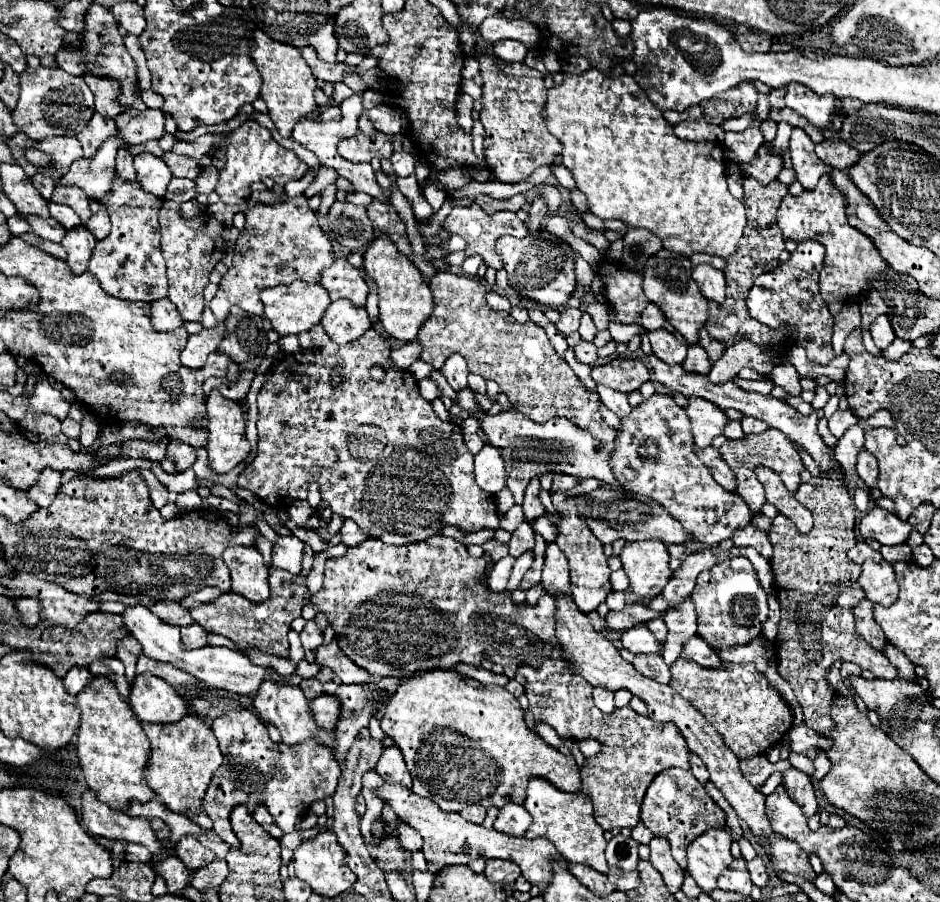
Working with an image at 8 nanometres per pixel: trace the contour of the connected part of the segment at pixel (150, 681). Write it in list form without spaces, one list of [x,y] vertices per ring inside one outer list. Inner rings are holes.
[[[140,674],[130,688],[130,708],[140,722],[178,722],[188,712],[186,702],[162,678]]]

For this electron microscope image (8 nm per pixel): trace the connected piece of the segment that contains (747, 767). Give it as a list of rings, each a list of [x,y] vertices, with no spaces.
[[[754,756],[754,758],[750,758],[750,760],[740,760],[740,770],[742,770],[742,774],[744,774],[756,788],[760,788],[770,774],[776,771],[782,773],[789,768],[791,768],[791,765],[788,759],[779,760],[776,763],[768,762],[766,756]]]

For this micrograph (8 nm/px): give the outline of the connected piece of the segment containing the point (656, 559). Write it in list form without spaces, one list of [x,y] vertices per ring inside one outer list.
[[[660,540],[628,542],[620,554],[622,568],[630,578],[630,588],[640,598],[654,598],[670,580],[670,554]]]

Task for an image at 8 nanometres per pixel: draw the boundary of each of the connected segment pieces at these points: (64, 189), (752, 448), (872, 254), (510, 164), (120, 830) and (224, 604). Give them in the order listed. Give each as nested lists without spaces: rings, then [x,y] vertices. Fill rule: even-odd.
[[[58,181],[54,192],[52,194],[51,200],[53,202],[59,204],[66,204],[72,208],[72,210],[76,210],[76,214],[80,216],[80,220],[82,220],[82,224],[86,224],[88,222],[88,218],[90,218],[90,198],[86,196],[86,192],[82,190],[82,188],[78,188],[78,186],[62,186]]]
[[[768,428],[766,432],[760,432],[760,434],[748,434],[742,440],[728,440],[720,448],[720,452],[722,452],[722,458],[728,462],[728,466],[732,466],[732,470],[734,470],[734,474],[738,478],[736,494],[740,494],[748,502],[748,506],[753,514],[761,512],[762,506],[766,503],[763,487],[754,474],[754,468],[758,464],[764,464],[764,466],[772,468],[776,474],[780,474],[782,482],[786,484],[786,488],[790,492],[796,492],[796,488],[800,484],[800,472],[802,472],[800,454],[794,448],[794,444],[776,428]]]
[[[824,172],[814,190],[806,190],[800,196],[786,194],[778,208],[778,228],[782,230],[784,238],[794,242],[810,238],[826,248],[824,268],[820,272],[820,294],[826,304],[857,299],[870,288],[872,282],[888,272],[888,262],[878,252],[876,244],[848,224],[846,204],[846,196],[834,186],[830,172]]]
[[[474,30],[476,44],[470,50],[470,58],[480,64],[482,84],[482,112],[480,122],[486,130],[484,156],[492,174],[500,182],[522,182],[538,166],[550,166],[558,154],[562,154],[562,142],[554,138],[542,118],[548,90],[544,86],[544,76],[526,66],[524,62],[504,62],[494,54],[494,46],[486,42],[480,30]]]
[[[92,790],[82,794],[82,824],[92,836],[104,836],[112,840],[140,842],[150,852],[158,852],[164,846],[172,846],[168,840],[156,840],[146,818],[132,818],[98,802]]]
[[[276,568],[269,572],[268,581],[271,590],[270,598],[259,604],[242,598],[242,594],[226,592],[212,602],[204,602],[204,604],[188,608],[188,612],[200,626],[208,628],[214,634],[222,634],[222,636],[230,638],[240,648],[260,648],[262,652],[286,656],[288,654],[286,634],[290,630],[292,620],[302,614],[304,594],[308,590],[306,588],[308,578],[302,574],[290,574],[286,570]]]

